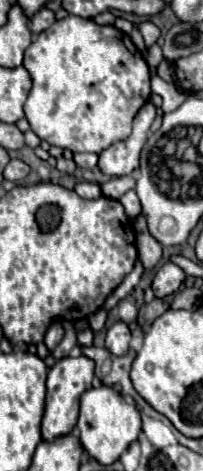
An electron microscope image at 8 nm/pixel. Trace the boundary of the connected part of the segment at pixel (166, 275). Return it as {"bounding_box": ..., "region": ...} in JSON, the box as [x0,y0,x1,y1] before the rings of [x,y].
{"bounding_box":[152,263,186,299],"region":[[[174,263],[162,265],[162,267],[156,271],[154,281],[152,281],[154,295],[160,297],[160,299],[168,297],[170,293],[174,293],[174,291],[180,289],[180,285],[184,283],[184,279],[186,279],[186,273],[184,273],[178,265],[174,265]]]}

